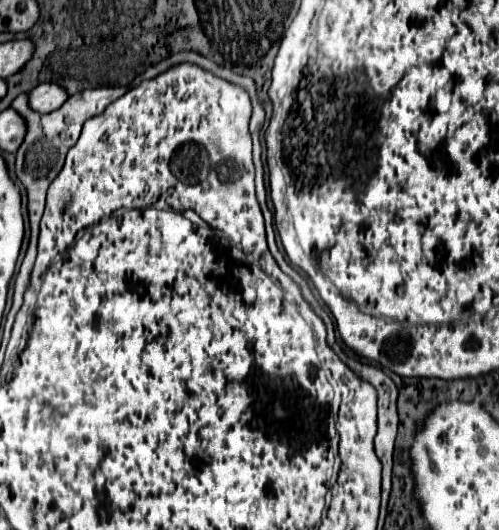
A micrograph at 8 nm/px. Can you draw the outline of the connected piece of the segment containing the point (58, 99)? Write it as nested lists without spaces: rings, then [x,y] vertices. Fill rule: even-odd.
[[[41,83],[37,85],[31,95],[29,95],[29,103],[35,111],[39,113],[47,113],[47,111],[55,111],[59,109],[65,101],[67,101],[67,91],[61,89],[61,85],[55,83]]]

